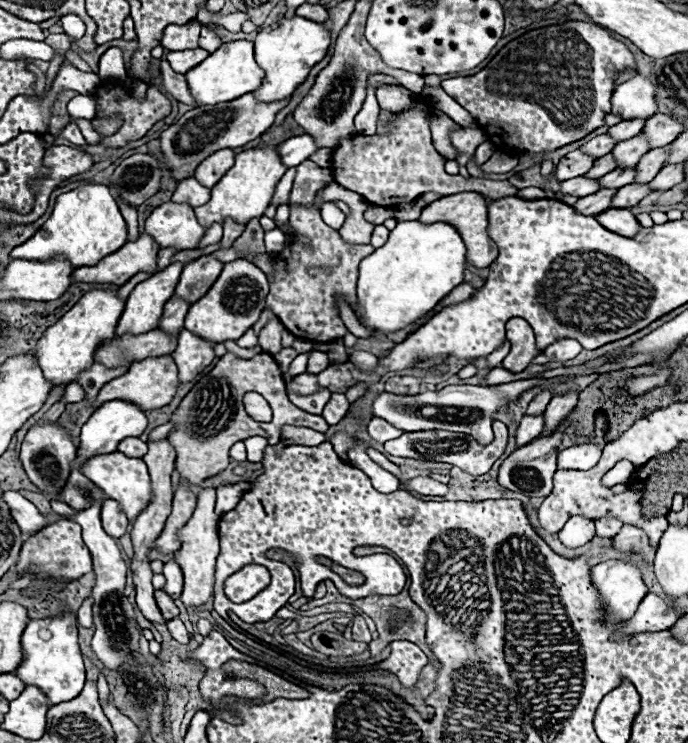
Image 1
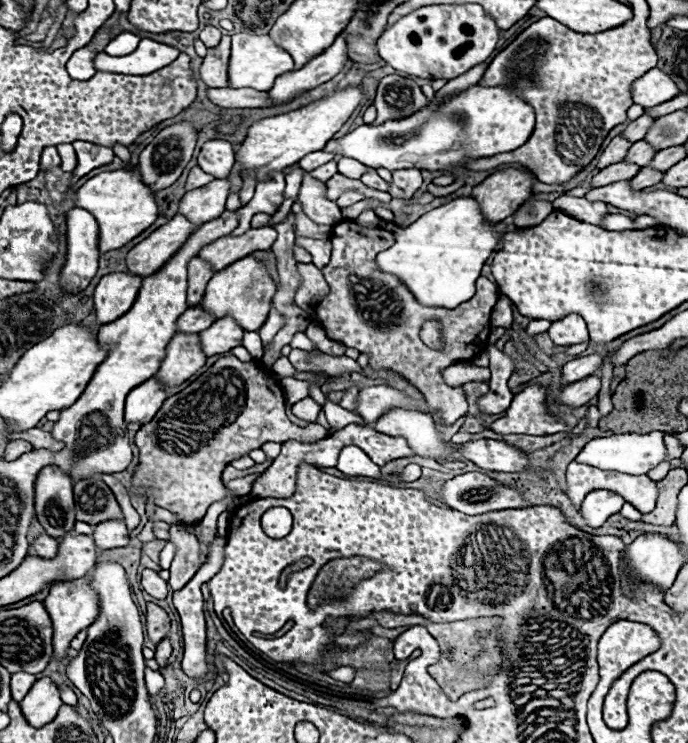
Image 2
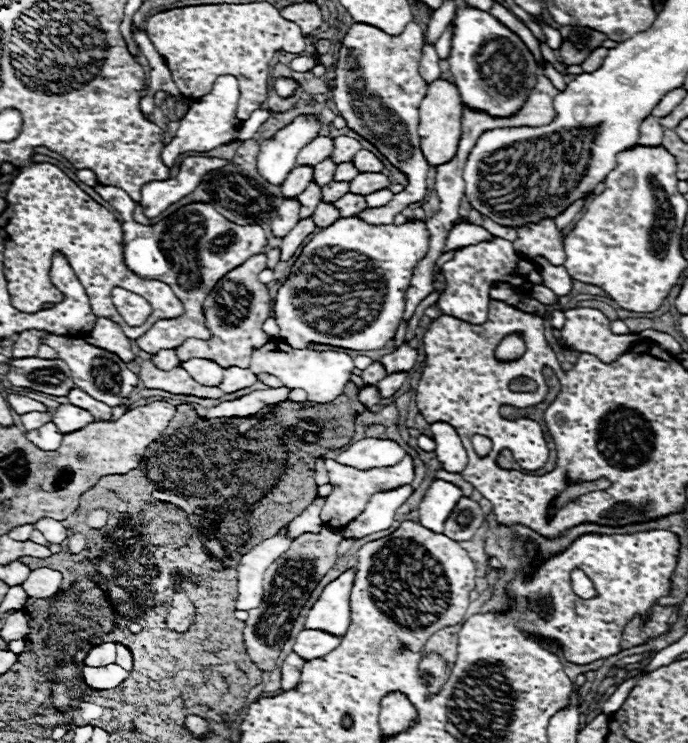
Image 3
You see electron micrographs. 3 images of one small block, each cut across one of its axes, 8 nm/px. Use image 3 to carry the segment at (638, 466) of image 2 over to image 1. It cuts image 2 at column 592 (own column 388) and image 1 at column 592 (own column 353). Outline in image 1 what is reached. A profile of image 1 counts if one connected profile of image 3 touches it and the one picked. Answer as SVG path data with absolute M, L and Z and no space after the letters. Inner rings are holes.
M582 444L582 446L570 446L562 452L558 452L558 468L564 470L590 470L598 464L602 456L602 450L594 444Z

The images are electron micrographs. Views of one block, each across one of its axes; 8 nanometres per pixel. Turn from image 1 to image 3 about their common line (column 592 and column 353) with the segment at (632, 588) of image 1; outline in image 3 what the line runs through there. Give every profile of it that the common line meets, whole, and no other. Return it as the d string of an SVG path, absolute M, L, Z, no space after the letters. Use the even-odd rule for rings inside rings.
M350 568L324 588L322 596L308 612L304 628L324 630L334 636L346 634L350 626L350 592L352 592L354 576L356 576L356 568Z

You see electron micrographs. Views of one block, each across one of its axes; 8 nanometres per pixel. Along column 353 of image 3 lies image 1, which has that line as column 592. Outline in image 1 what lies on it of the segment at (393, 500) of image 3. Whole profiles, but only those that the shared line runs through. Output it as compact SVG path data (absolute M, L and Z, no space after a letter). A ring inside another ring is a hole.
M574 516L570 518L564 528L558 532L558 538L560 542L566 546L566 548L578 548L578 546L584 546L588 544L592 538L594 538L594 522L590 522L588 518L582 518L582 516Z

